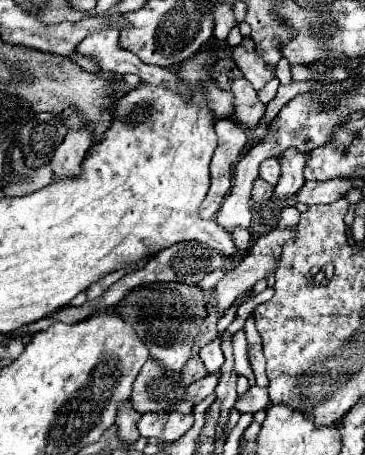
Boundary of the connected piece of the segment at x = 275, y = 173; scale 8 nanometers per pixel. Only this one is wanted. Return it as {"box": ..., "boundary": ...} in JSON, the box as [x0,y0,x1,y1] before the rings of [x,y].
{"box":[259,159,281,185],"boundary":[[[277,159],[263,161],[261,171],[259,171],[259,175],[261,175],[263,179],[267,179],[271,185],[277,185],[277,181],[279,181],[279,173],[281,173],[281,169],[279,169],[279,161],[277,161]]]}

